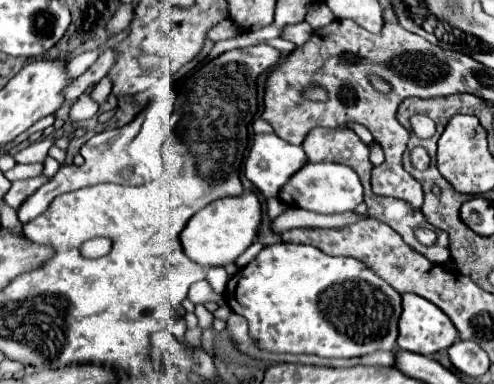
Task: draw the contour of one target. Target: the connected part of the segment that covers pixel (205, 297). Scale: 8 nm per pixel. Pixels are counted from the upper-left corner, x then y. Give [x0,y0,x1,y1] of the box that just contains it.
[188,281,224,305]

